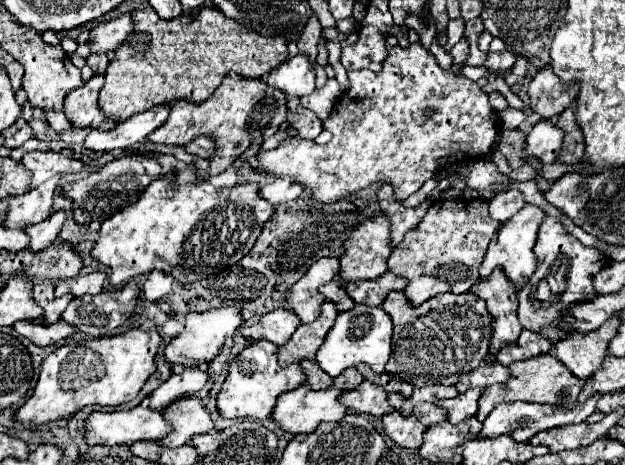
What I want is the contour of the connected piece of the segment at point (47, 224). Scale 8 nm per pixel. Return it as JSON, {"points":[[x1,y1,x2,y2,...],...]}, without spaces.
{"points":[[53,212,47,220,33,224,31,228,25,228,25,232,31,238,27,250,39,252,39,250,45,250,47,246,51,246,57,240,57,234,59,234,63,222,65,222,65,212]]}

